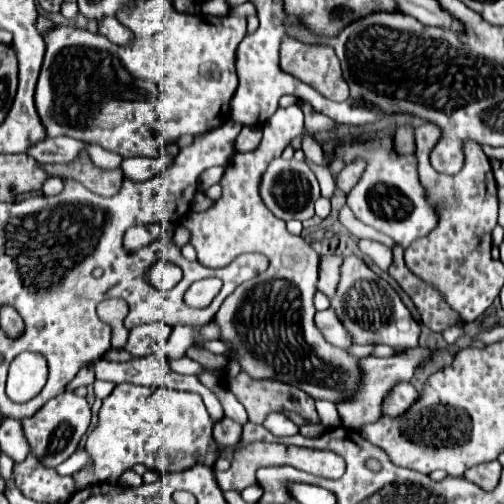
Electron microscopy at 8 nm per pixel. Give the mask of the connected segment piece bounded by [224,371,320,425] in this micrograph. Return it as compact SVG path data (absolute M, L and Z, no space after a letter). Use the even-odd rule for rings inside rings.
M240 371L232 381L228 377L224 377L224 381L226 381L228 389L236 395L236 399L246 407L248 421L252 421L252 423L262 423L264 417L268 413L272 413L272 411L280 411L280 413L288 415L288 419L292 419L296 425L310 423L310 413L312 413L312 423L320 423L320 417L318 417L318 413L314 409L314 399L308 393L300 391L298 387L280 383L280 381L254 381L244 371ZM294 411L296 411L296 417L294 417Z

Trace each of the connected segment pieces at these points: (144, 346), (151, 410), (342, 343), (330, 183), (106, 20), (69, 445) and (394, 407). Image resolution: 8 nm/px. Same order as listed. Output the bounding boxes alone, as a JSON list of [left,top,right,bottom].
[[126,323,172,357],[74,383,218,489],[316,309,350,347],[306,161,334,199],[98,17,132,45],[22,393,90,467],[382,381,418,417]]

